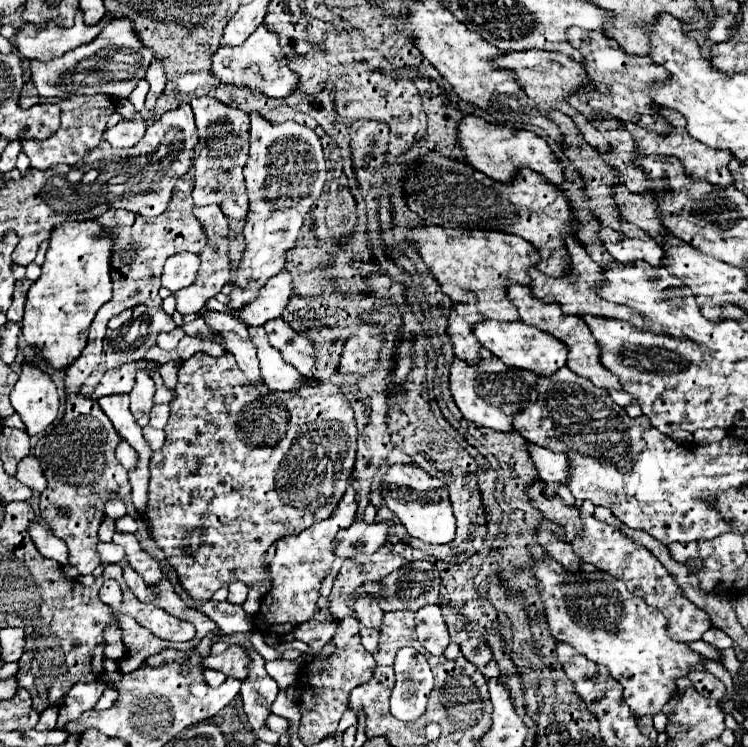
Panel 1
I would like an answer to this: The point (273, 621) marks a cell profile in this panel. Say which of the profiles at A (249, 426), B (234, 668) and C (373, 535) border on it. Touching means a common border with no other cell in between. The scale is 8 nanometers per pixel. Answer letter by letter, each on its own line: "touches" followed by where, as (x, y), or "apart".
A: touches (317, 521)
B: apart
C: touches (336, 536)

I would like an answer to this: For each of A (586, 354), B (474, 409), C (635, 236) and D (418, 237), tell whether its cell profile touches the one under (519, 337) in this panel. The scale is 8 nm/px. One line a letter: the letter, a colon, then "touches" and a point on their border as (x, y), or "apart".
A: touches (549, 334)
B: touches (509, 365)
C: apart
D: touches (502, 320)

